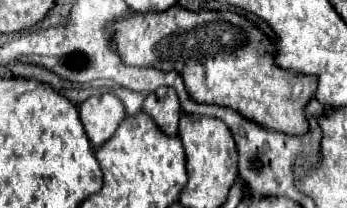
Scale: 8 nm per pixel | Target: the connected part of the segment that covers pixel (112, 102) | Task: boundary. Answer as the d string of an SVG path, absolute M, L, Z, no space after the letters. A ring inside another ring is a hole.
M101 94L81 102L79 114L89 142L97 150L117 132L119 124L125 120L125 106L115 94Z

